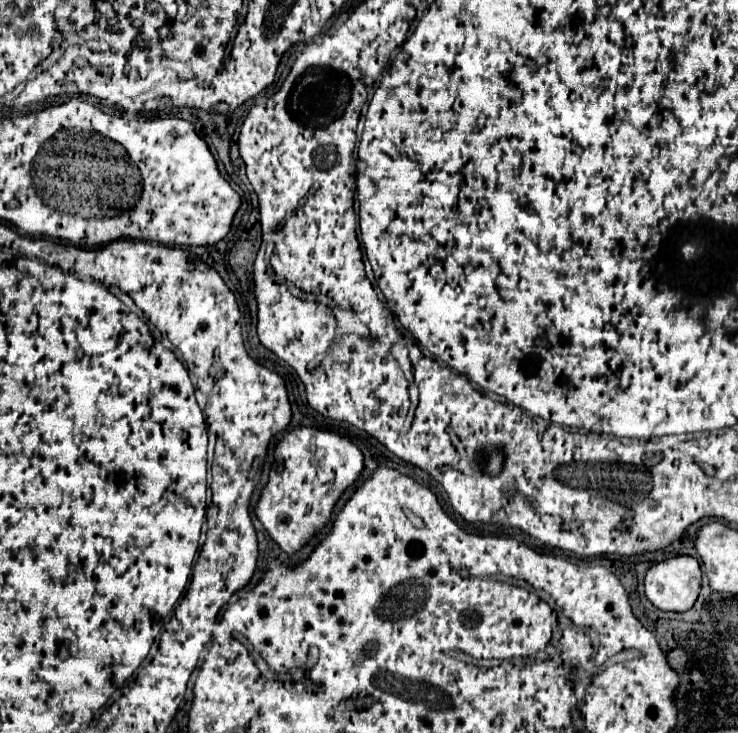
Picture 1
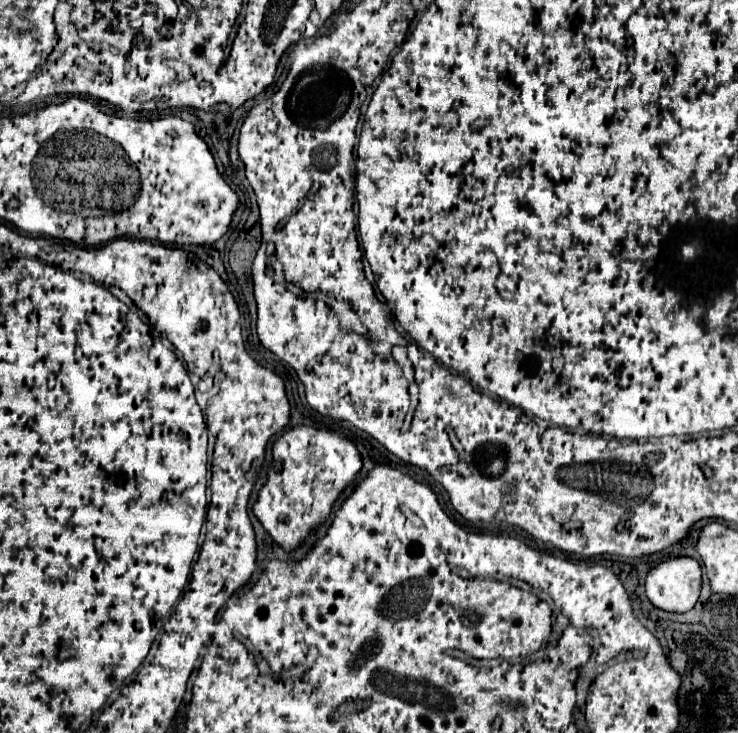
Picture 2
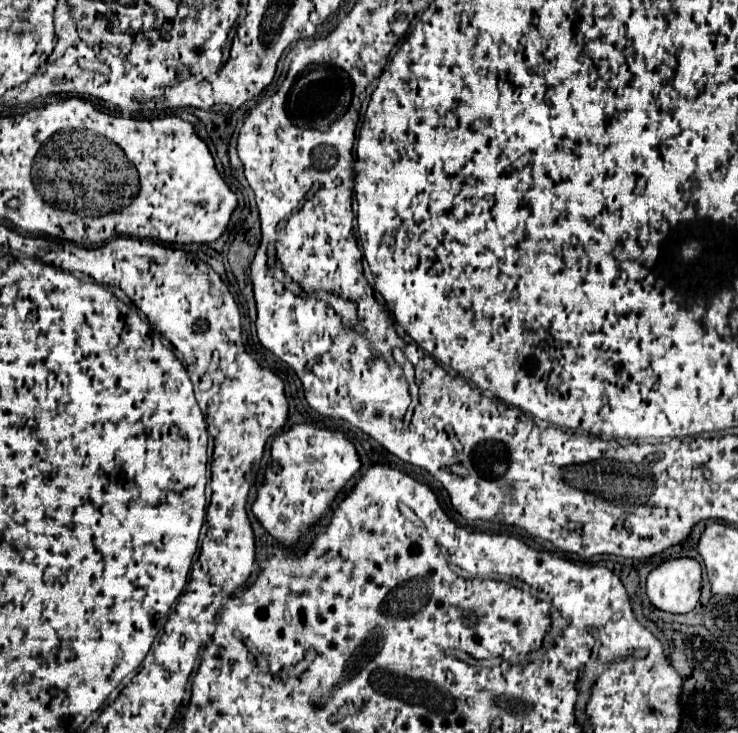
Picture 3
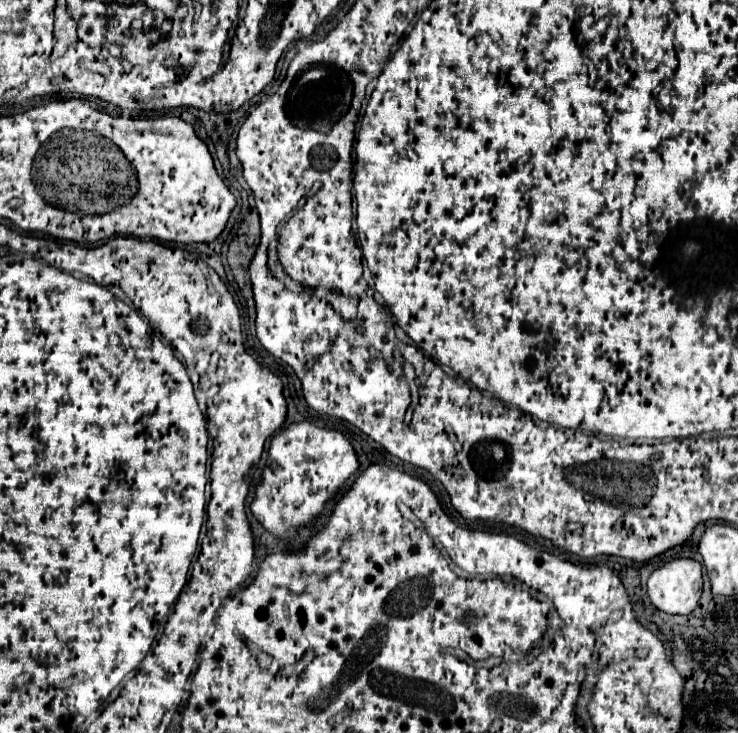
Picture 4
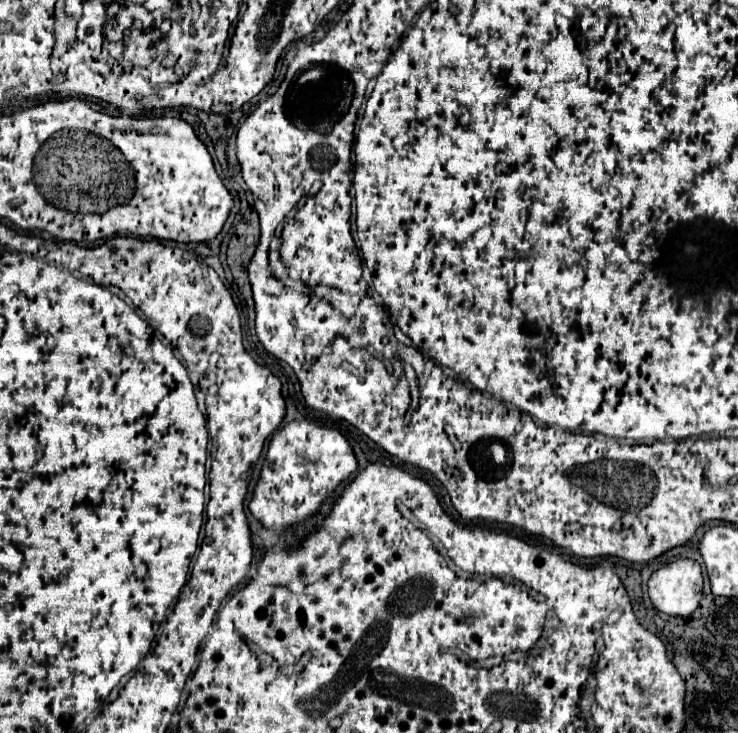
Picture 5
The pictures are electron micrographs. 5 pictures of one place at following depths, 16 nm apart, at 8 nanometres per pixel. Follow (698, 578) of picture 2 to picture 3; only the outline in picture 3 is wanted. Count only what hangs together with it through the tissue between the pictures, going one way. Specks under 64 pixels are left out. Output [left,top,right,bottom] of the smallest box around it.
[646,558,702,614]

